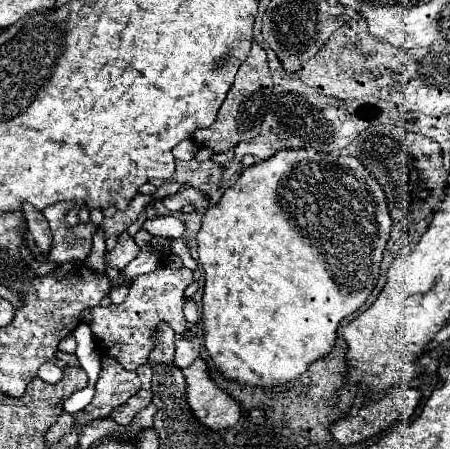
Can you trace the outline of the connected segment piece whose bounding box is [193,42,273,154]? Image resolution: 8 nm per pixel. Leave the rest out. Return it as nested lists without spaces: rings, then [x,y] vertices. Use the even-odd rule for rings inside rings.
[[[255,42],[249,56],[239,66],[235,82],[233,82],[231,90],[227,92],[223,106],[219,108],[219,116],[215,118],[215,122],[209,128],[195,130],[193,140],[199,146],[211,148],[215,154],[219,154],[219,152],[227,152],[227,150],[235,148],[239,142],[247,142],[247,140],[255,138],[259,134],[259,128],[261,128],[261,122],[263,122],[263,116],[267,110],[267,96],[271,94],[271,90],[273,90],[273,82],[271,82],[271,74],[267,68],[265,50]]]

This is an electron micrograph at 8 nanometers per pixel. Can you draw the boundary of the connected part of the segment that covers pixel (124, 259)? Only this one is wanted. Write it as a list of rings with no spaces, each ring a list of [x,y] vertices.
[[[123,230],[117,238],[115,250],[105,256],[105,269],[110,265],[120,271],[123,270],[133,258],[137,258],[139,250],[141,248],[135,244],[135,240],[127,234],[127,230]]]

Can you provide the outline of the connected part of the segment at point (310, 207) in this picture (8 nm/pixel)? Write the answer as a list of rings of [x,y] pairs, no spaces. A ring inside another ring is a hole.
[[[281,150],[279,154],[253,164],[241,172],[235,186],[225,190],[223,198],[217,206],[209,208],[203,216],[203,226],[197,234],[197,248],[199,248],[199,264],[205,272],[205,292],[203,292],[203,330],[205,330],[205,348],[217,368],[231,380],[237,380],[241,384],[249,386],[277,386],[285,384],[289,380],[295,380],[301,376],[311,362],[331,352],[337,340],[337,326],[339,322],[353,314],[357,308],[365,304],[371,290],[375,288],[375,282],[379,278],[379,266],[383,260],[383,252],[391,234],[391,216],[387,198],[383,194],[383,186],[373,178],[365,166],[353,158],[353,156],[329,156],[325,152],[313,152],[313,150]]]

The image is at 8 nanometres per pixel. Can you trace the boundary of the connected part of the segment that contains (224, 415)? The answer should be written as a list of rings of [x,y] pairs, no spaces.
[[[203,358],[185,368],[183,376],[187,380],[187,402],[205,426],[213,430],[235,426],[239,420],[239,402],[217,386]]]

